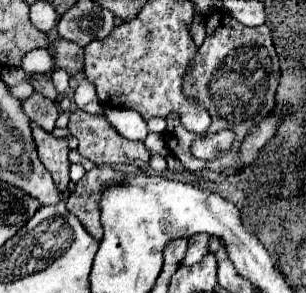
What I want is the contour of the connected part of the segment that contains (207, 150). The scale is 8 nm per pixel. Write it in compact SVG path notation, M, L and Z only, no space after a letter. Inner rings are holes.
M225 129L215 134L199 137L191 145L191 152L201 160L213 160L220 152L230 150L234 142L232 130Z

